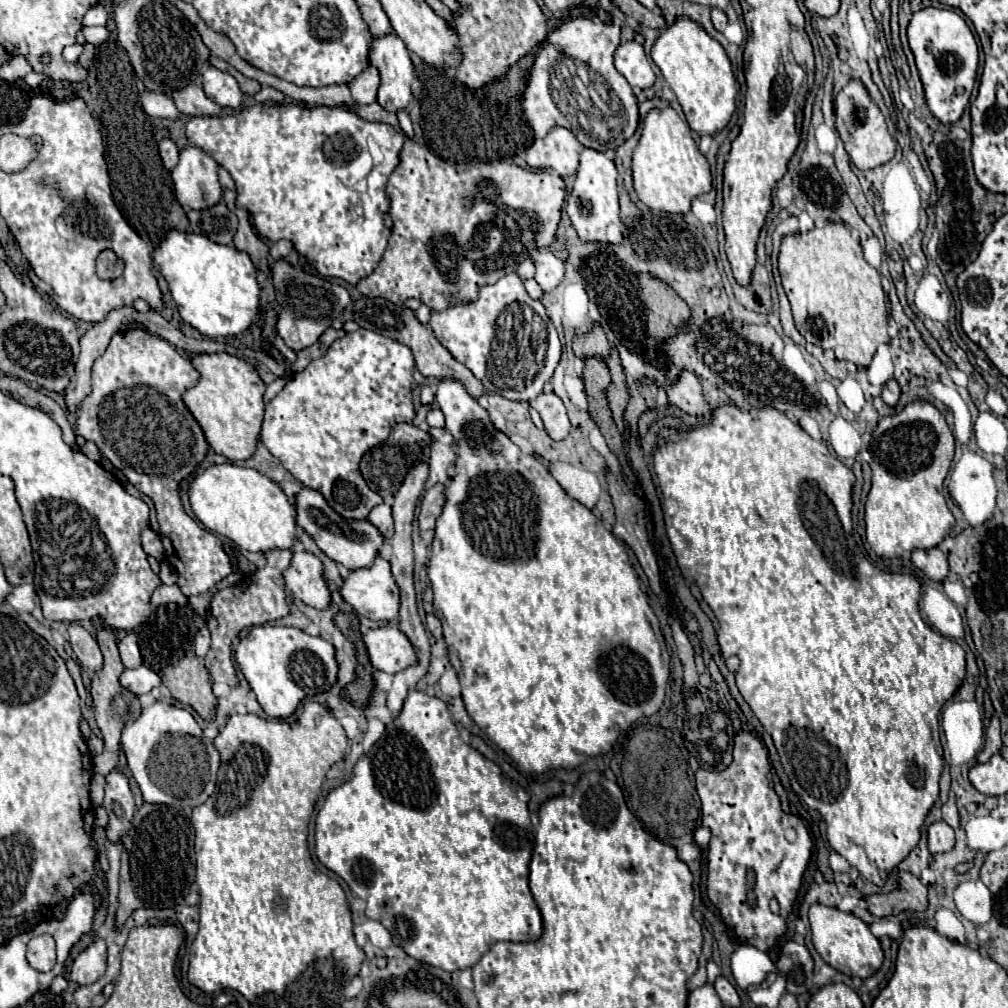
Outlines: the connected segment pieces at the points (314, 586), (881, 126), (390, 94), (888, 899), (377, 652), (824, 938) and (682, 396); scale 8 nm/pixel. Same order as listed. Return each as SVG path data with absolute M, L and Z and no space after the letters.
M294 553L292 565L284 571L286 587L294 599L304 601L310 607L326 609L330 605L330 589L324 579L324 565L312 553Z
M850 79L844 89L836 95L836 131L852 159L852 163L858 169L874 169L882 163L888 163L894 157L896 143L892 135L888 133L886 117L878 109L878 105L872 101L868 89L862 81Z
M384 35L384 39L374 39L370 49L370 63L380 73L380 87L376 101L386 111L400 111L410 105L414 67L410 61L410 51L396 35Z
M900 873L902 883L896 891L886 895L864 897L866 907L876 917L898 915L904 911L926 911L928 909L928 889L912 873Z
M386 625L364 633L364 643L370 655L370 663L388 675L408 669L416 663L416 647L398 629L398 625Z
M816 903L810 907L808 919L810 919L812 943L814 943L816 951L836 971L840 971L844 975L856 975L860 979L868 979L882 967L884 951L880 947L880 941L872 935L870 927L856 915L844 913L836 907L826 907L826 905Z
M682 373L682 377L678 379L676 385L672 385L670 389L666 389L668 401L672 405L676 405L678 409L686 411L688 415L696 415L696 417L704 417L710 413L710 405L704 399L704 391L702 385L698 381L696 375L692 373Z

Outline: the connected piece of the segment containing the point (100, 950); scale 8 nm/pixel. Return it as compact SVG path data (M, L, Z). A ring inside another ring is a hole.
M96 939L88 949L84 949L72 965L70 979L78 985L90 985L98 981L106 971L106 945L104 939Z

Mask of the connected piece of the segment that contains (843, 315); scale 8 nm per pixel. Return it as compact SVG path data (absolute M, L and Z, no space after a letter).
M828 223L804 235L784 237L778 269L796 327L808 343L832 349L838 359L852 361L856 367L868 367L878 345L890 341L880 273L866 263L858 237L846 225Z

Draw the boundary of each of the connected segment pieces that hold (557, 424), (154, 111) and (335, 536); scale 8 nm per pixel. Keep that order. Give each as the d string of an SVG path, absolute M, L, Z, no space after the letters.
M540 393L530 405L540 413L544 427L552 439L560 441L570 433L570 421L560 397L554 393Z
M144 91L140 97L142 109L152 117L152 119L180 119L182 113L176 109L174 101L168 99L166 95L156 95L156 93L148 93Z
M304 487L296 497L296 509L298 509L298 525L304 527L312 535L316 545L332 561L342 563L348 569L362 569L362 567L370 567L376 561L376 557L380 555L384 535L366 519L358 521L358 519L340 517L318 491Z

